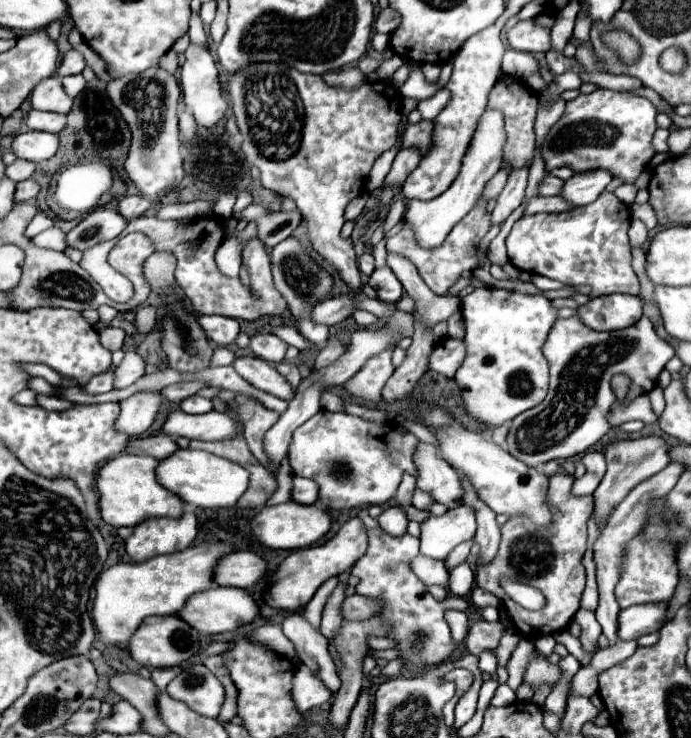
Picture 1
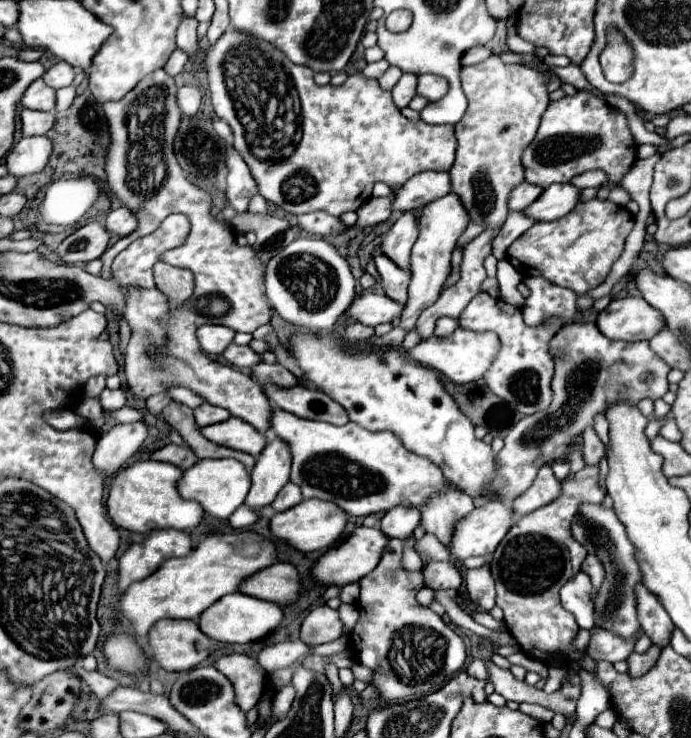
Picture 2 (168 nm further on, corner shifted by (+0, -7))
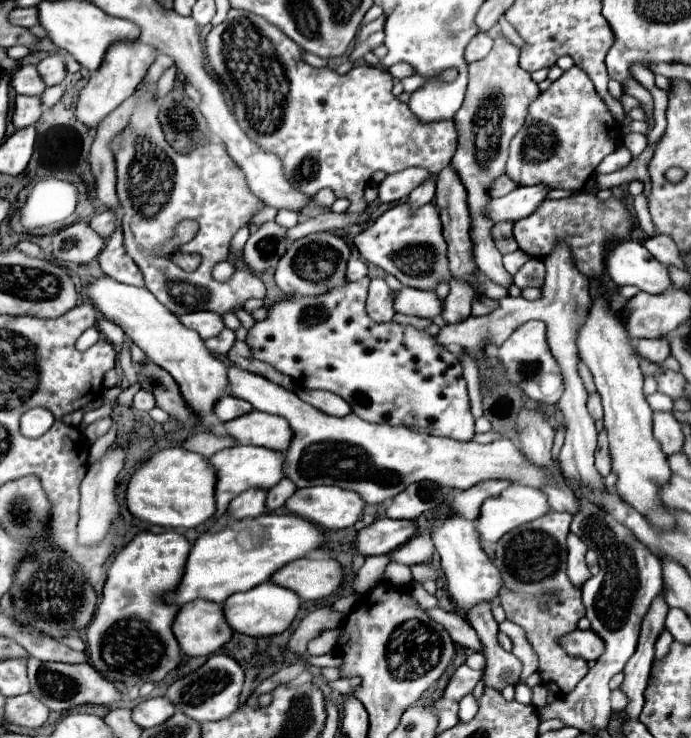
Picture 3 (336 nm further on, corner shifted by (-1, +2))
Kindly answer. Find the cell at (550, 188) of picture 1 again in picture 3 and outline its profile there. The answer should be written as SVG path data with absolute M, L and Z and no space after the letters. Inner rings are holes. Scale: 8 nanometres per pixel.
M502 175L502 177L494 183L494 189L490 191L490 195L492 195L492 197L502 197L502 195L510 193L514 187L520 187L520 185L518 185L516 181L510 181L508 175Z

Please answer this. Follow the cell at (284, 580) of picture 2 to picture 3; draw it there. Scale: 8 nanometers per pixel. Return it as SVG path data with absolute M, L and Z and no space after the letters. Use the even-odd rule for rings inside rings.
M298 559L292 563L286 563L270 581L274 581L280 587L294 589L300 599L312 601L322 599L338 589L342 583L344 573L340 565L332 559Z

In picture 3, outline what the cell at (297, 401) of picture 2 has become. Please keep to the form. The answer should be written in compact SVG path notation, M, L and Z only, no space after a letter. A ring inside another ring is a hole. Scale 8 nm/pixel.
M298 385L298 387L294 389L294 393L296 393L302 401L310 403L312 407L316 407L316 409L328 413L328 415L344 417L344 415L348 415L348 413L352 411L350 405L348 405L342 397L338 397L336 393L330 393L330 391L312 391L312 389L306 389L306 387L300 387L300 385Z

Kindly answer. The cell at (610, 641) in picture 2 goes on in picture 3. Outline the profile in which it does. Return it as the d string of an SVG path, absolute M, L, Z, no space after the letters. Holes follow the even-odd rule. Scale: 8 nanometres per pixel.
M576 629L562 637L560 645L566 649L566 653L572 653L574 657L582 657L586 661L596 661L604 653L604 641L592 629Z

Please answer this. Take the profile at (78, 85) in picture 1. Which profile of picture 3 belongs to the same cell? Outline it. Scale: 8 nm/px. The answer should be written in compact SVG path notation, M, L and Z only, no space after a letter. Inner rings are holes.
M62 85L48 87L48 89L46 89L46 93L42 95L42 105L44 105L44 109L48 109L48 107L56 105L56 103L62 99L62 95L64 95L64 87L62 87Z

